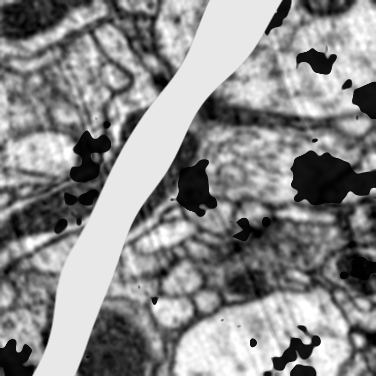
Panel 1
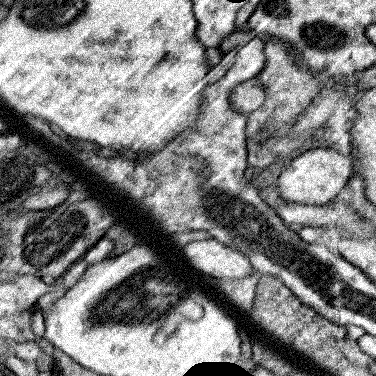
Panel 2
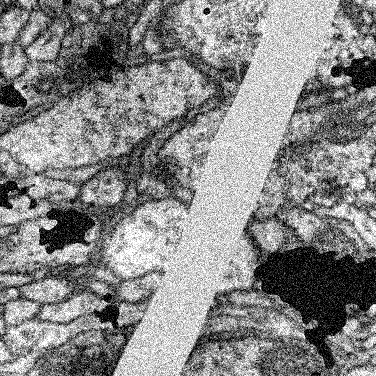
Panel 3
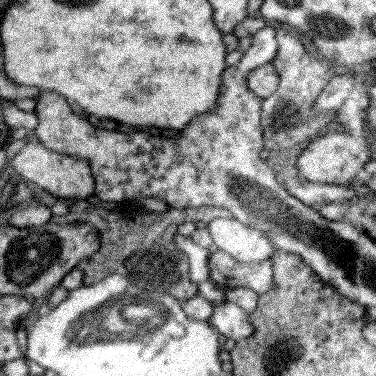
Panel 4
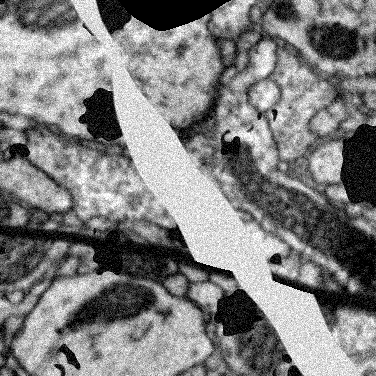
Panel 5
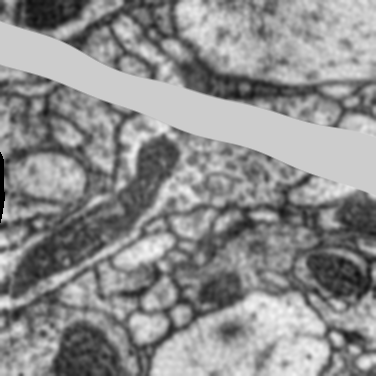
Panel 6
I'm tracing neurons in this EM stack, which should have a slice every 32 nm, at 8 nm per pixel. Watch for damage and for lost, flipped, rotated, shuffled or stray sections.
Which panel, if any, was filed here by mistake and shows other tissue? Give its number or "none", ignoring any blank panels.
3

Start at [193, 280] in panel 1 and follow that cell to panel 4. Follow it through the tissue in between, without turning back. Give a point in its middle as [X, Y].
[210, 291]

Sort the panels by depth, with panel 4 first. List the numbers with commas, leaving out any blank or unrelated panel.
4, 2, 5, 6, 1

